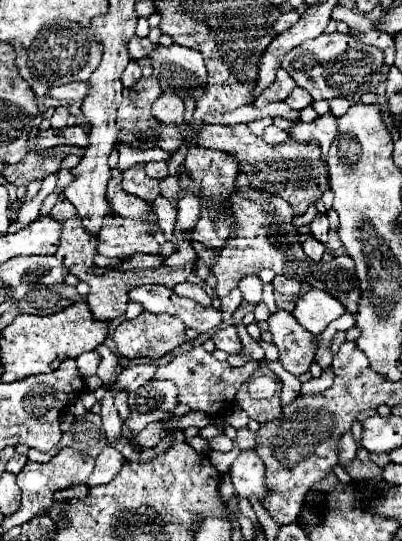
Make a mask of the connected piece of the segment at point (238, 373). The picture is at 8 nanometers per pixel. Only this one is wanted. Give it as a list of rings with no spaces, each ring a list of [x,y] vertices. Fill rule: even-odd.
[[[202,346],[192,348],[188,354],[176,356],[170,364],[160,366],[154,378],[158,380],[172,380],[180,390],[180,404],[188,404],[192,410],[202,410],[208,416],[222,416],[232,406],[234,396],[238,388],[250,378],[256,370],[256,362],[248,362],[242,368],[232,368],[228,362],[218,362],[210,352],[206,352]]]

